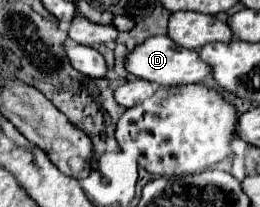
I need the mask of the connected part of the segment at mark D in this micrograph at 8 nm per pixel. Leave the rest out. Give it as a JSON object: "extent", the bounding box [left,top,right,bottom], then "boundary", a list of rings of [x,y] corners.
{"extent":[126,35,212,87],"boundary":[[[156,35],[146,39],[142,45],[138,45],[128,57],[126,57],[126,69],[136,79],[146,79],[152,83],[158,83],[162,87],[176,87],[176,85],[188,85],[188,83],[200,83],[206,77],[212,75],[212,67],[206,61],[200,61],[198,51],[194,49],[180,49],[178,45],[172,45],[172,39],[168,35]]]}

